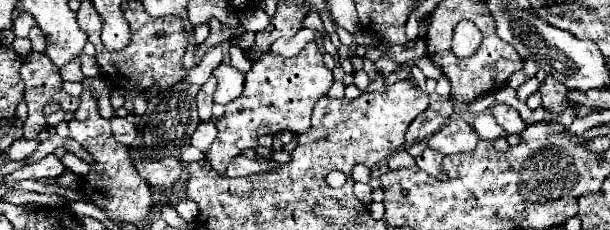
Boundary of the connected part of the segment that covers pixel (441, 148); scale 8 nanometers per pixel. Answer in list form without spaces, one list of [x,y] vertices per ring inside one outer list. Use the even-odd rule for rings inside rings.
[[[457,119],[457,121],[451,121],[449,125],[445,125],[441,131],[437,131],[427,141],[427,147],[441,155],[455,155],[455,153],[469,151],[471,147],[477,145],[477,141],[479,141],[479,137],[473,131],[473,127],[469,123]]]

